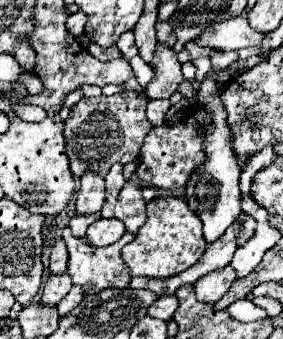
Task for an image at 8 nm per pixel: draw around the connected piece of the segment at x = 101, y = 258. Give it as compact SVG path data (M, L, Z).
M64 227L62 231L62 237L68 245L68 253L70 253L70 259L68 259L68 275L72 277L72 281L76 285L80 285L84 289L86 295L94 295L94 293L100 293L102 289L108 289L108 287L128 287L130 283L130 269L126 267L122 255L120 255L120 249L134 241L134 233L124 233L120 237L120 241L116 241L114 245L108 245L108 247L94 247L88 243L86 237L78 239L72 235L72 231L68 227Z

